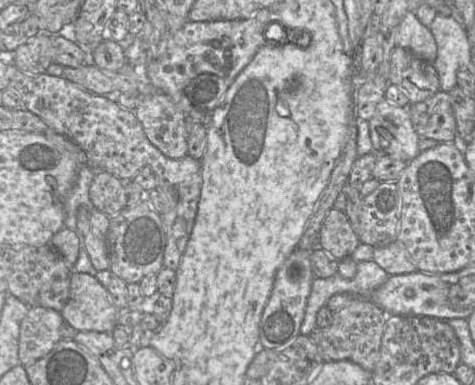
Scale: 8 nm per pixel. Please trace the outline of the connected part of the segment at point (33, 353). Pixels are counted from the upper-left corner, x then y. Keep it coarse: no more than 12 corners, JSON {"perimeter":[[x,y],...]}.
{"perimeter":[[30,307],[20,326],[27,366],[62,339],[61,314]]}

